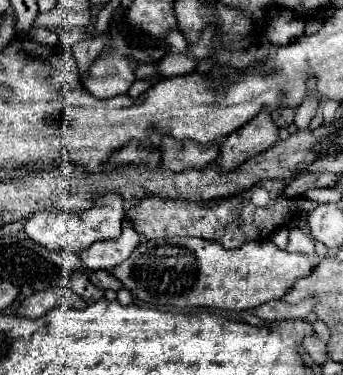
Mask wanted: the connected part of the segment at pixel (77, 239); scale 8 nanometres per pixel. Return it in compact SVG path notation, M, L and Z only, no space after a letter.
M105 194L105 198L97 198L97 202L93 202L93 206L83 212L37 210L37 214L31 214L31 218L25 222L25 232L31 240L49 250L69 250L77 254L97 240L117 238L121 234L121 220L125 214L123 204L125 200L121 194Z

